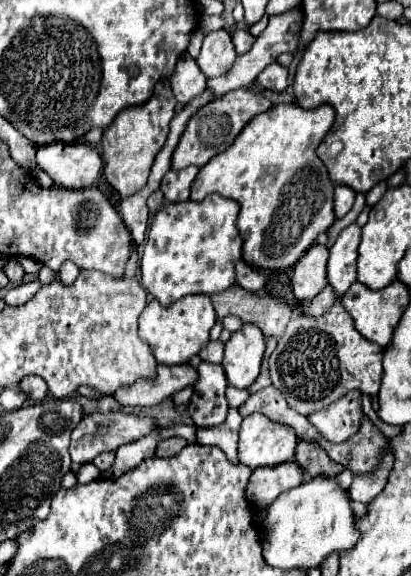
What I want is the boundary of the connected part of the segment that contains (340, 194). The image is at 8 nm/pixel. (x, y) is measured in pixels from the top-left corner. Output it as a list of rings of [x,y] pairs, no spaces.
[[[335,187],[335,195],[333,195],[333,211],[335,211],[335,219],[343,219],[355,201],[355,193],[347,191],[347,187]]]

